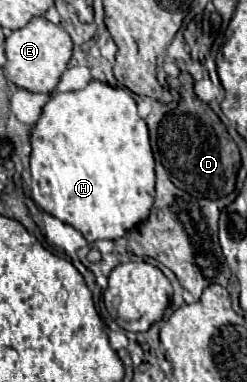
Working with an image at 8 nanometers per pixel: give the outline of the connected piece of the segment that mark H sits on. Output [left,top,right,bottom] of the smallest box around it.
[30,81,154,243]

